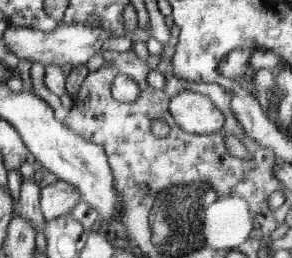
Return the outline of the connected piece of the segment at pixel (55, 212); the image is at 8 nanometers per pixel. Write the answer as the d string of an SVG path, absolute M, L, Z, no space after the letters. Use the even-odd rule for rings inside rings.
M59 180L41 189L39 202L43 216L52 221L71 211L81 198L81 192L73 184Z

